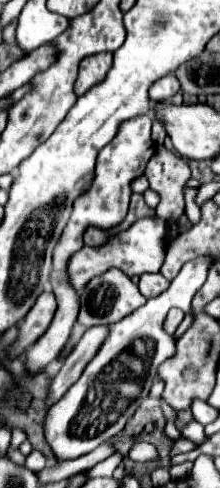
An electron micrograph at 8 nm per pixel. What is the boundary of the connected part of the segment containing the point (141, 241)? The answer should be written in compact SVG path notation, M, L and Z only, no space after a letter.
M157 214L145 216L137 220L135 224L131 224L131 228L115 236L109 236L105 244L95 246L95 248L83 246L81 250L77 250L67 262L67 280L71 286L75 286L75 290L83 290L83 286L91 278L103 274L111 266L123 270L127 276L135 276L135 274L141 276L145 272L157 272L163 266L165 252L167 252L167 220L159 218Z

